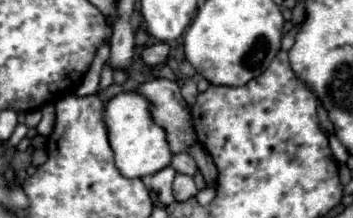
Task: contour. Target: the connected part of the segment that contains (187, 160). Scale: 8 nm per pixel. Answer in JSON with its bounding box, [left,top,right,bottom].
[170,153,198,177]

